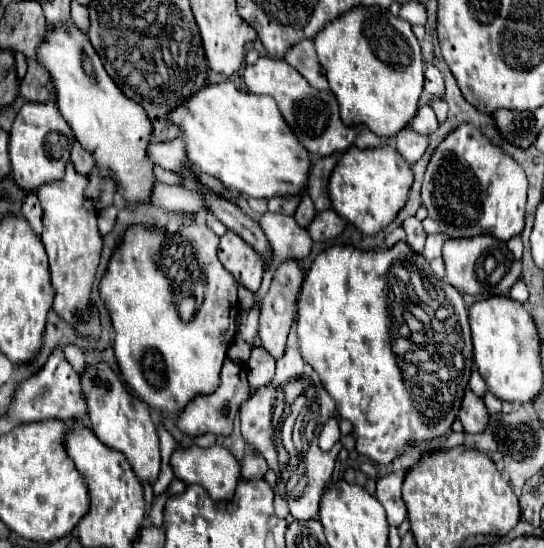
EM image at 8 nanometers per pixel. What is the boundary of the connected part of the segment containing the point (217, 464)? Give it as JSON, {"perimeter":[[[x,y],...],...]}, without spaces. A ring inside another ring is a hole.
{"perimeter":[[[214,444],[210,448],[198,448],[192,446],[188,450],[176,448],[172,458],[170,458],[174,476],[184,480],[186,484],[200,484],[210,492],[210,498],[214,498],[216,502],[226,502],[234,496],[236,486],[240,482],[240,462],[234,458],[234,454],[230,450],[226,450],[220,444]]]}

